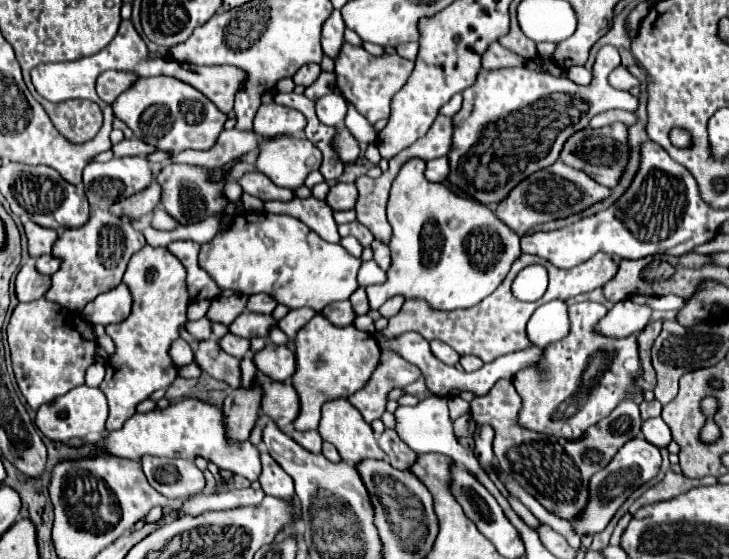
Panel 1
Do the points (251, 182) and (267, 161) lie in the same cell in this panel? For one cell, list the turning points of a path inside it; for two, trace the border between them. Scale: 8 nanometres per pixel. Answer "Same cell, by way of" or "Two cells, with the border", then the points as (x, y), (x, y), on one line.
Two cells, with the border (254, 169), (257, 169), (258, 171), (264, 173), (264, 175), (267, 175), (276, 185), (279, 185), (280, 187), (285, 187), (286, 189), (293, 190)

